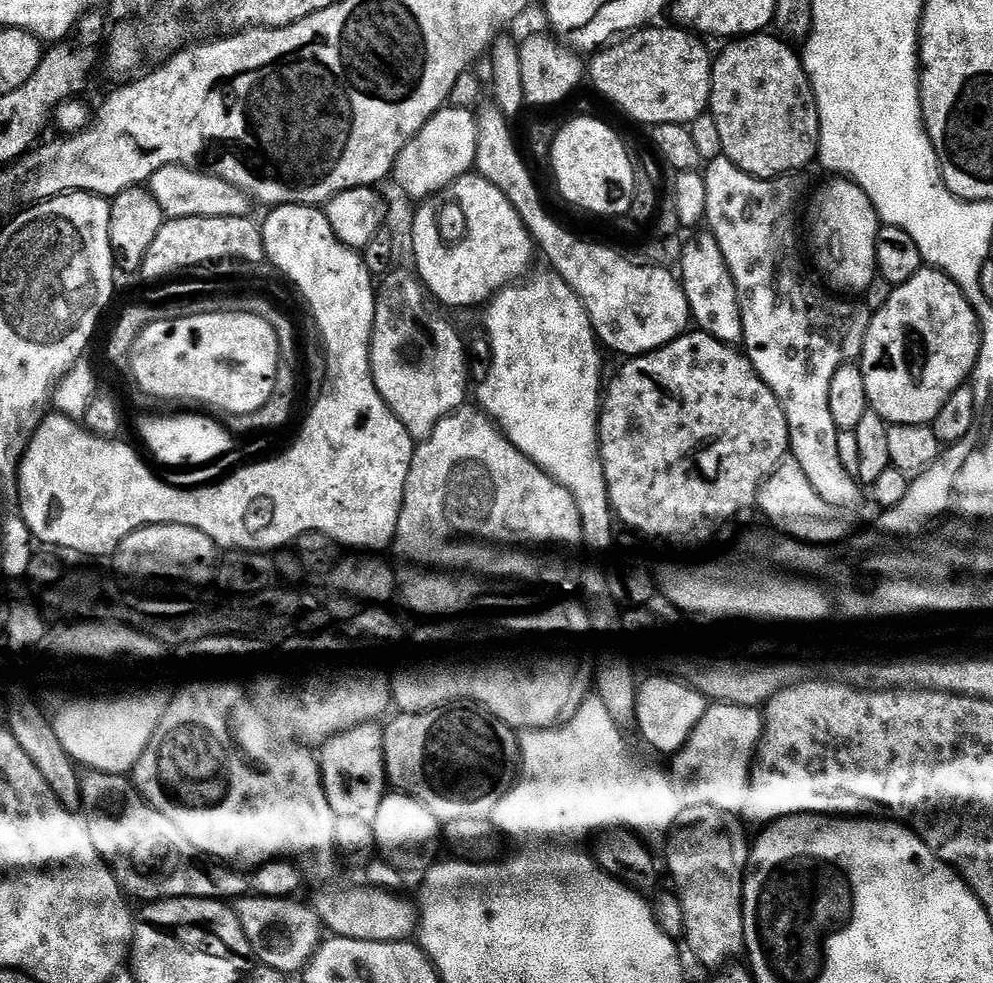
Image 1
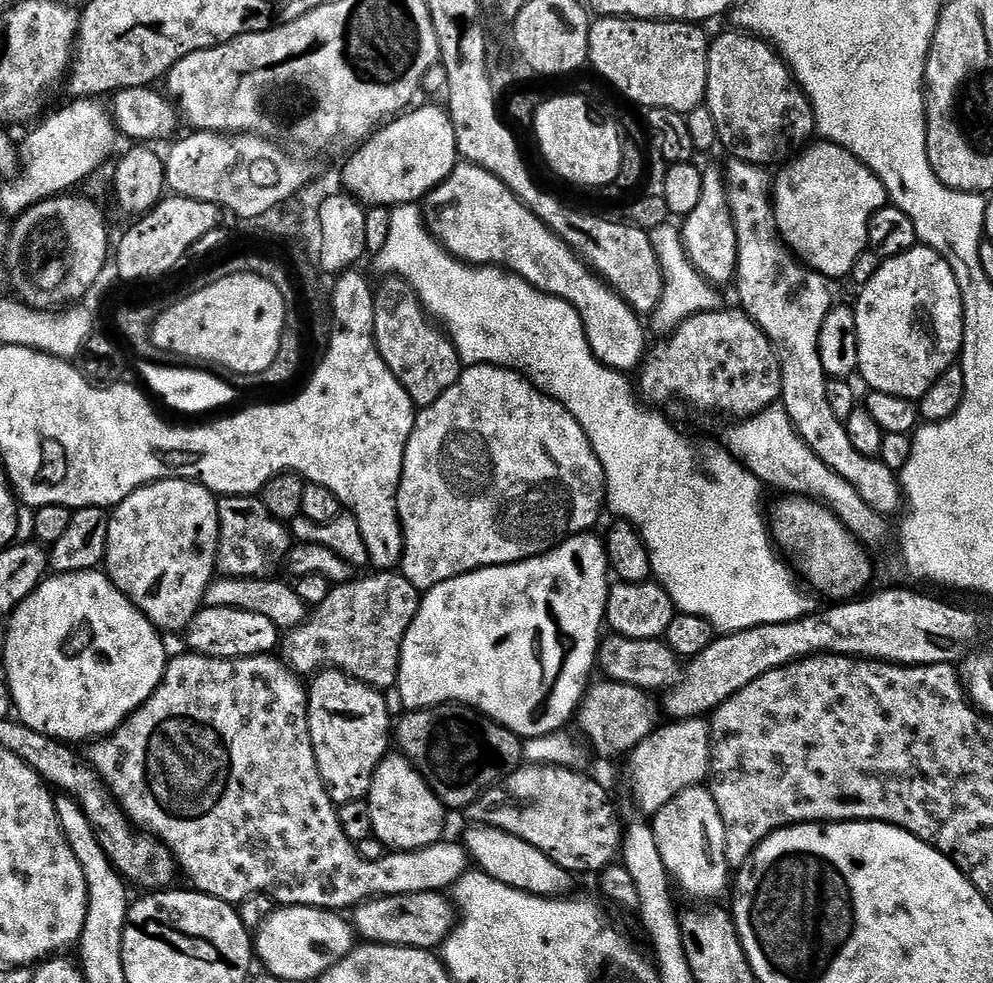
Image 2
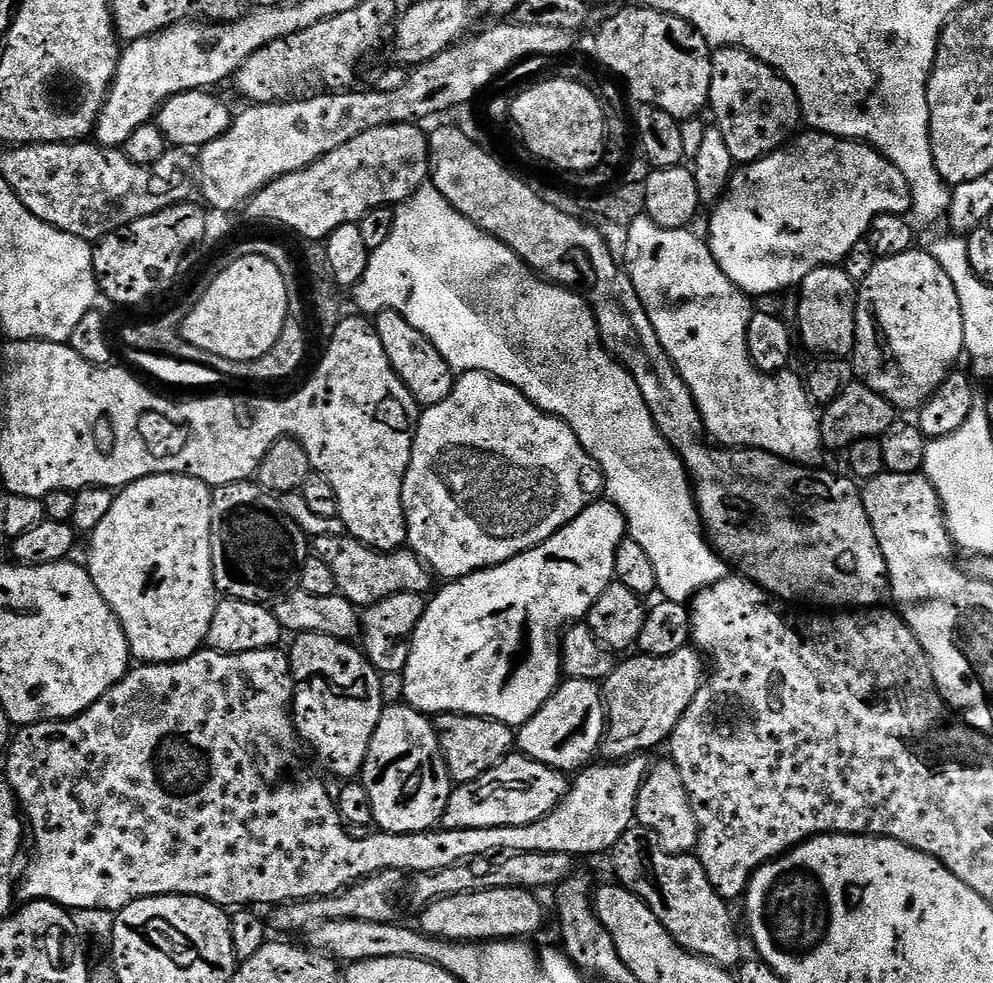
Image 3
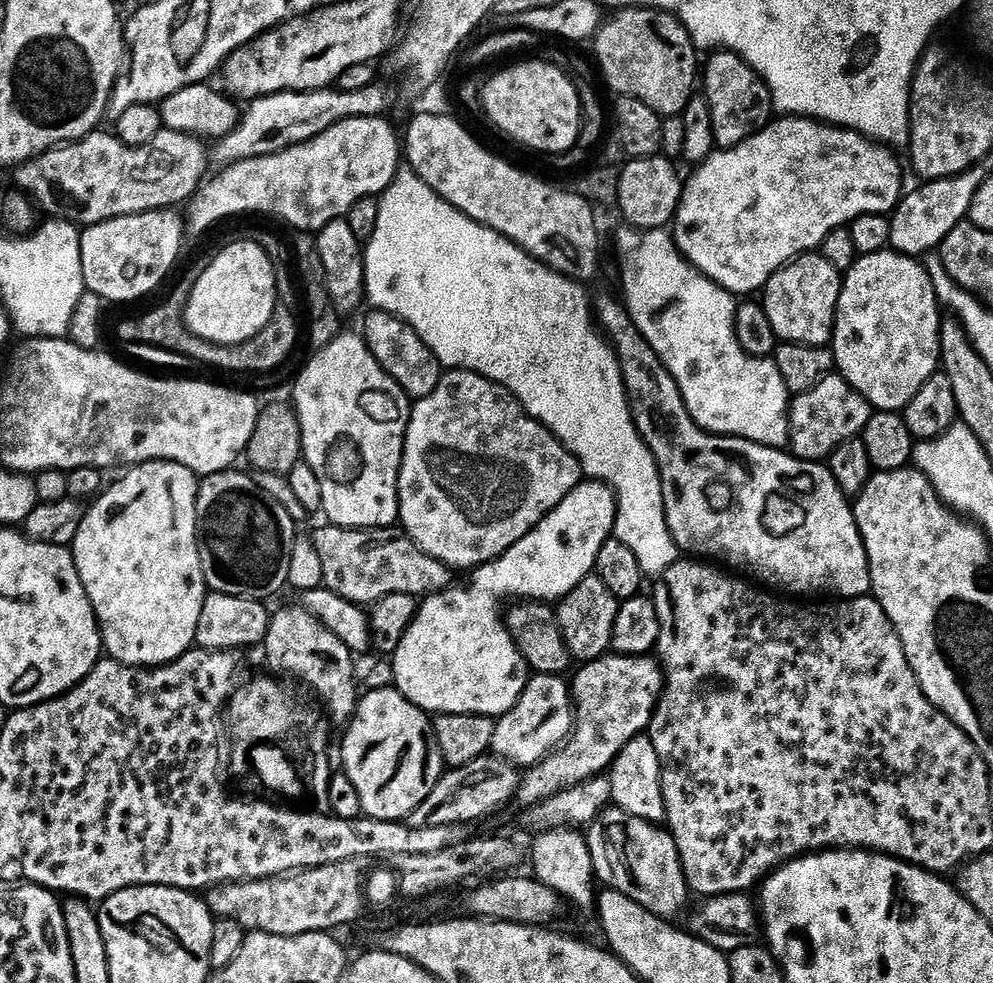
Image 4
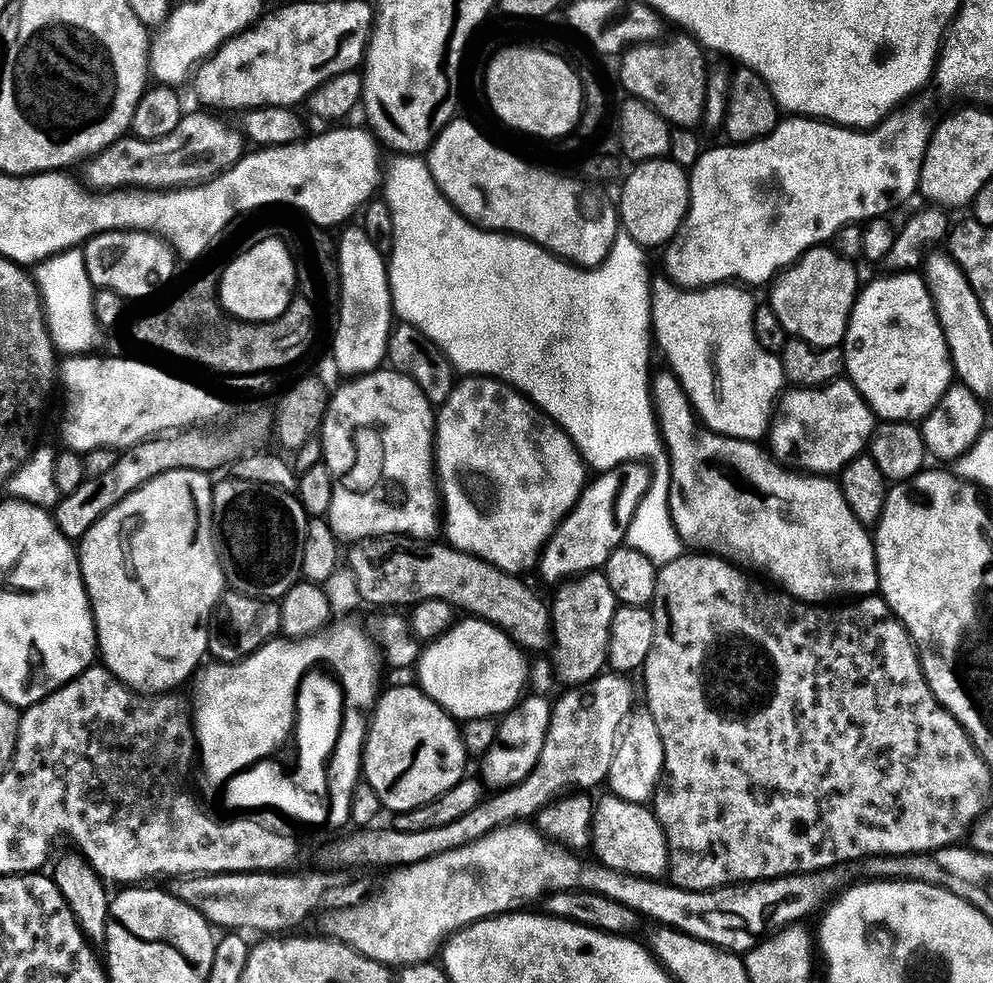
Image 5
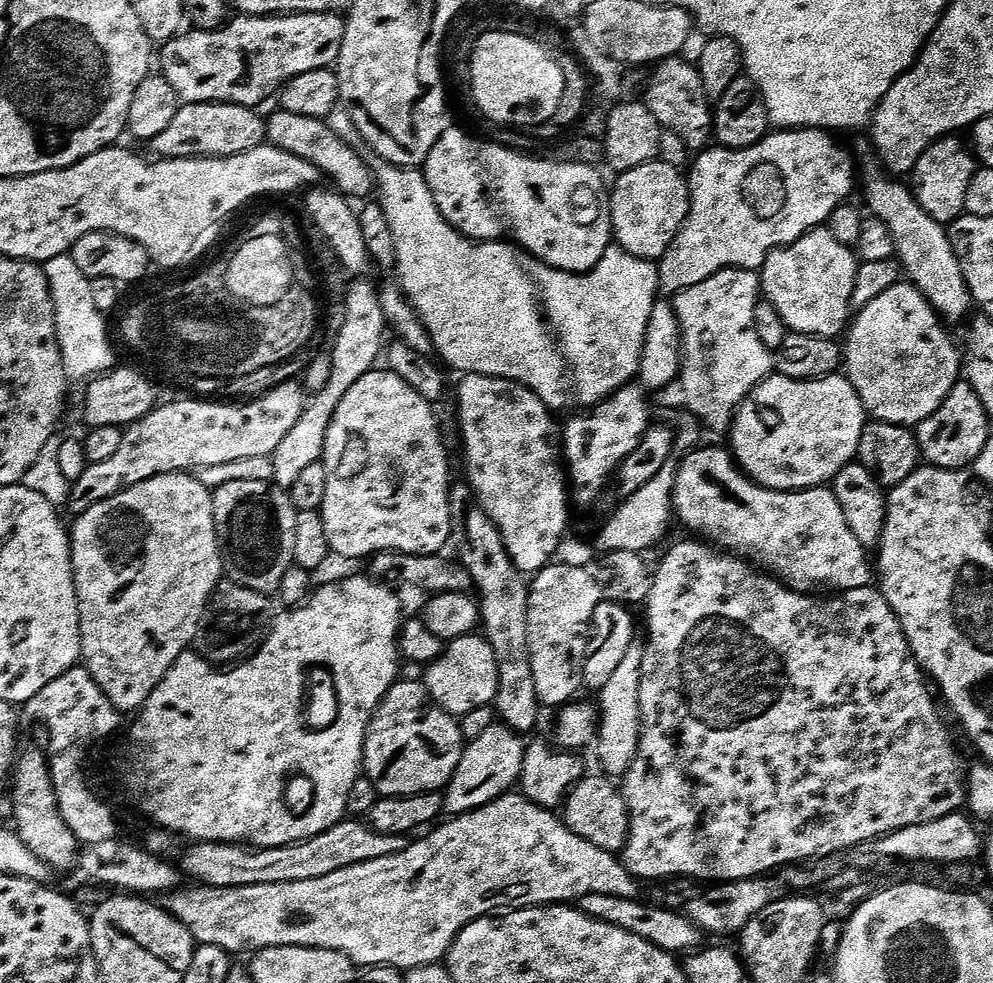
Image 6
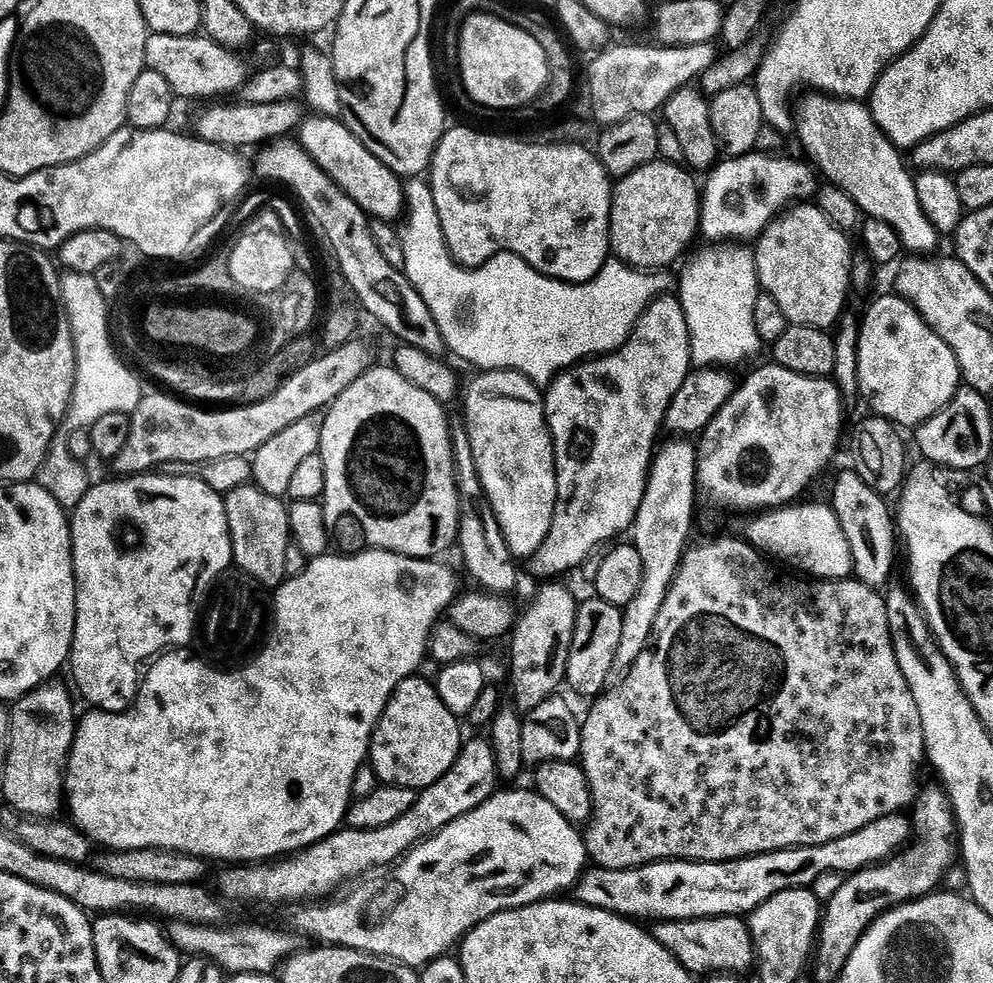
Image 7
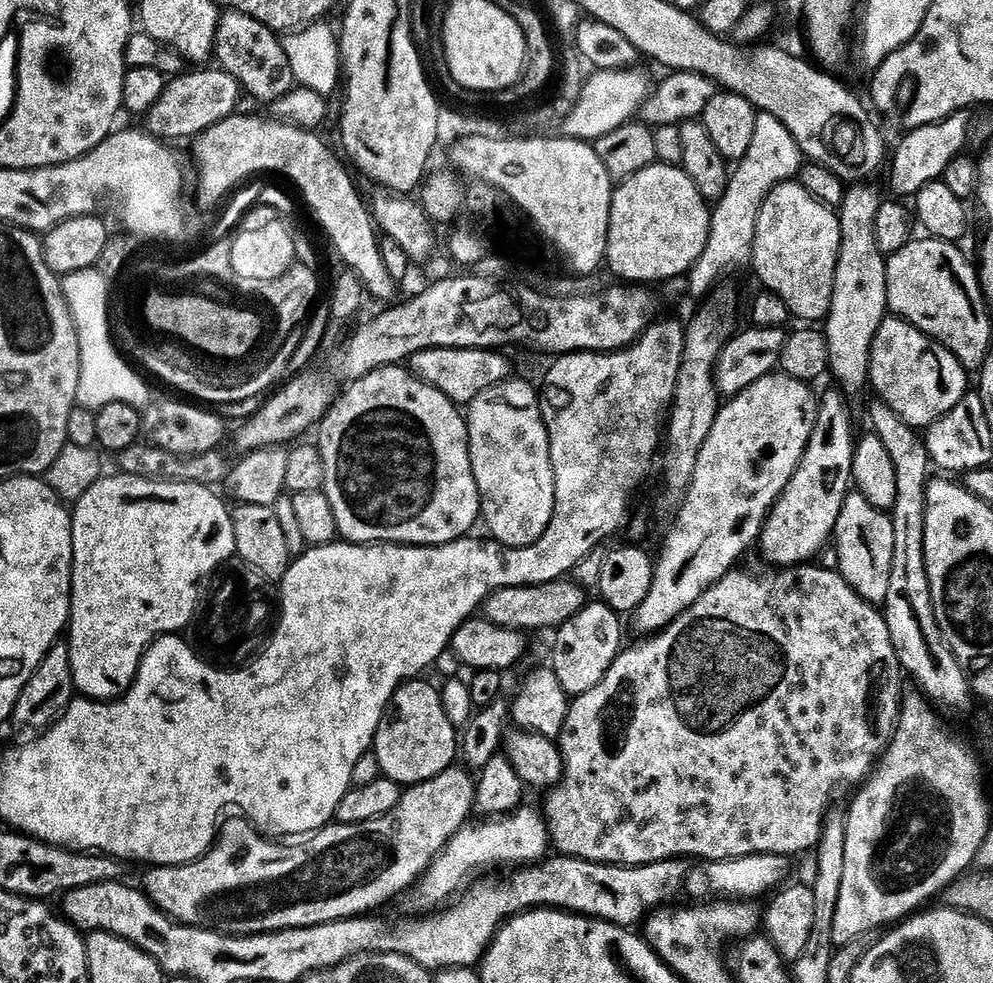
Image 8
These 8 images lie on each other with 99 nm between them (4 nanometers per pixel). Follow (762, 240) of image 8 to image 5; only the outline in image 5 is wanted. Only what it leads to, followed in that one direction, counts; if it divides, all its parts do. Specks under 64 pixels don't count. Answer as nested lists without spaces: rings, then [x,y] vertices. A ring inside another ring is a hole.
[[[821,246],[811,248],[792,267],[777,275],[770,288],[770,306],[789,337],[804,340],[816,348],[840,348],[861,288],[857,265],[839,256],[835,247]]]

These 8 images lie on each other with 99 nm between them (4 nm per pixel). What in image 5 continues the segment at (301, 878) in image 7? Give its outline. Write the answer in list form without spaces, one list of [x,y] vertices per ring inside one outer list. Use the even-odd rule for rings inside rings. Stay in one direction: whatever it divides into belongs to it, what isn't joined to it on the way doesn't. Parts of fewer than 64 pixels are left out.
[[[532,696],[520,700],[511,712],[499,721],[496,741],[484,753],[479,775],[483,783],[492,790],[510,789],[517,785],[517,778],[528,777],[542,758],[542,746],[546,742],[547,731],[551,726],[553,701],[544,696]]]

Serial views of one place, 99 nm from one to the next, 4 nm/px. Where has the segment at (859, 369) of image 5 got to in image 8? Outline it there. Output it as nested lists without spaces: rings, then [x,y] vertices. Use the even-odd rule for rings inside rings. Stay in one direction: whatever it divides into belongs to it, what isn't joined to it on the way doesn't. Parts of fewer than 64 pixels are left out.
[[[887,318],[873,340],[872,360],[869,362],[870,388],[898,418],[917,430],[926,430],[942,414],[954,410],[969,391],[969,373],[941,344],[922,334],[899,318]]]

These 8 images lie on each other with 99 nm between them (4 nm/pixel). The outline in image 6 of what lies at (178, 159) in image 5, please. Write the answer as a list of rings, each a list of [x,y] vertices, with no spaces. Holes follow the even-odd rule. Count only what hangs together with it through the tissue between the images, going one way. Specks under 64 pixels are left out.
[[[214,101],[205,104],[181,103],[174,122],[158,138],[150,142],[150,148],[160,158],[190,158],[191,156],[233,156],[261,147],[268,139],[265,117],[255,107]]]

